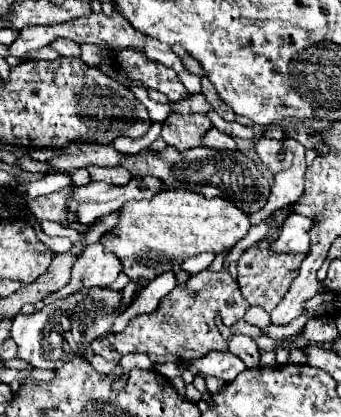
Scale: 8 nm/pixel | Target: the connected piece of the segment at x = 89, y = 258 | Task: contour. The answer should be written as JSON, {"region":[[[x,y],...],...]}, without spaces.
{"region":[[[94,242],[84,248],[84,252],[76,258],[72,266],[72,278],[68,286],[64,286],[60,292],[48,296],[44,302],[52,302],[54,298],[64,298],[72,292],[78,292],[86,286],[108,286],[116,280],[116,276],[122,272],[120,260],[114,254],[104,252],[102,242]]]}

